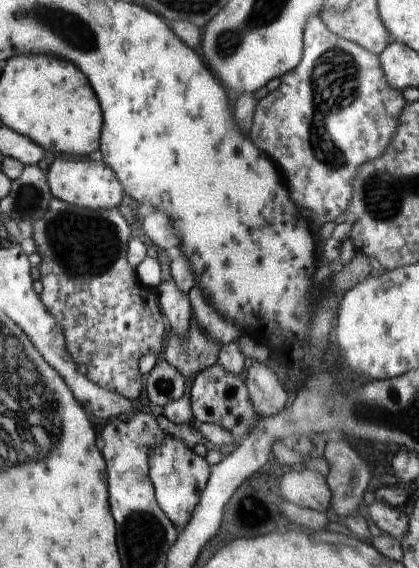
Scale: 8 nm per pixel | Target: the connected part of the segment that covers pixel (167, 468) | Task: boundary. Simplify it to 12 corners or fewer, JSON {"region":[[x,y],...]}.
{"region":[[180,440],[151,447],[161,511],[182,529],[211,466]]}

